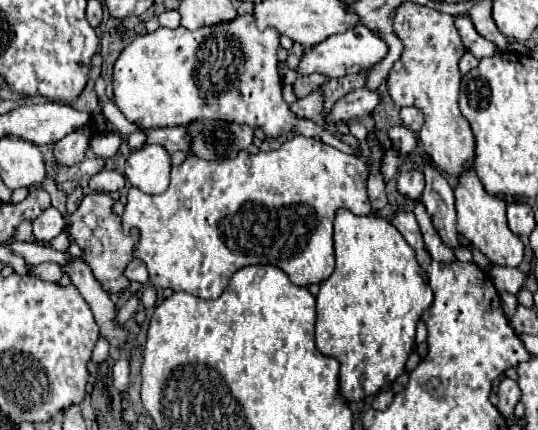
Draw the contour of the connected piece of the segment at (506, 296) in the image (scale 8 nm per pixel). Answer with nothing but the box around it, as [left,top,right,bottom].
[500,293,516,319]

